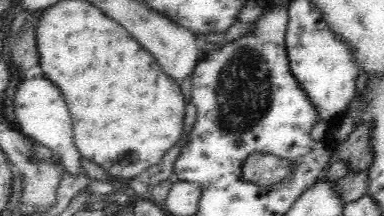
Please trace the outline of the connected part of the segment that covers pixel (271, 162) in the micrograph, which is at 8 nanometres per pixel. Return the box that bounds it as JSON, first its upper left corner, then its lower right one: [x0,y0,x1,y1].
[241,152,287,185]

